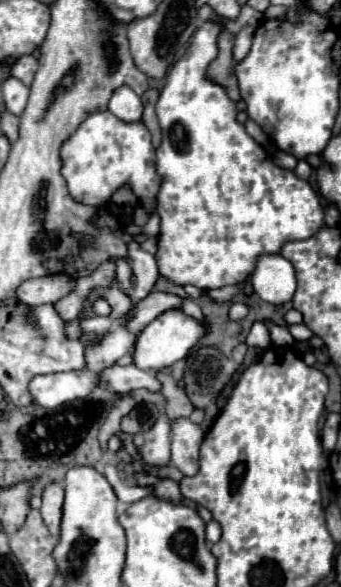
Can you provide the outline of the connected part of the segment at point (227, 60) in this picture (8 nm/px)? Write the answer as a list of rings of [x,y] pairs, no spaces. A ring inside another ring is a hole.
[[[227,29],[221,31],[217,47],[219,47],[219,55],[209,63],[205,75],[213,83],[221,85],[233,101],[239,101],[241,99],[239,97],[239,87],[237,87],[235,71],[233,71],[233,37]]]

